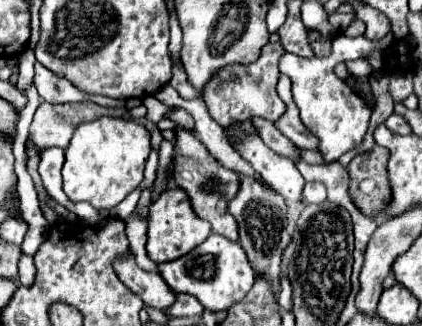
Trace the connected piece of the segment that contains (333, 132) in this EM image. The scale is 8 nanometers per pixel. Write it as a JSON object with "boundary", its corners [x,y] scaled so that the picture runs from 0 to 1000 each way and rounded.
{"boundary":[[[803,104],[794,110],[794,147],[780,178],[716,178],[675,160],[671,178],[661,184],[661,215],[694,245],[694,307],[713,337],[713,368],[761,429],[756,466],[775,497],[803,491],[813,472],[860,442],[879,356],[879,331],[841,282],[832,282],[808,239],[794,233],[789,221],[794,196],[813,184],[841,184],[870,172],[884,153],[903,153],[903,147],[912,153],[927,141],[927,129],[931,129],[927,104],[898,123],[879,123],[870,110],[827,117],[818,104]]]}

